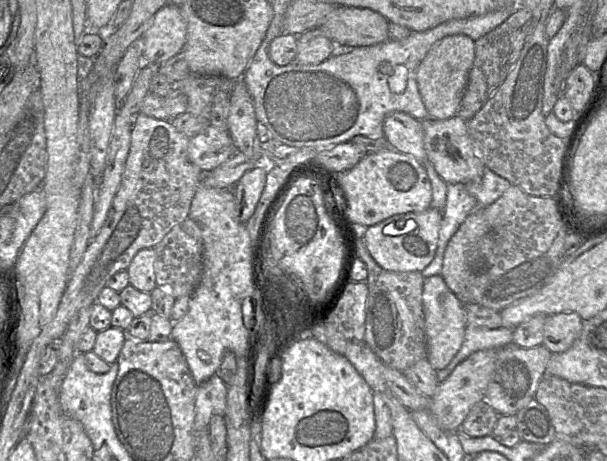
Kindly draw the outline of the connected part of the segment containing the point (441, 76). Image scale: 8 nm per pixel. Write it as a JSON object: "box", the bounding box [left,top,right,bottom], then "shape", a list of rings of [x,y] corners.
{"box":[416,34,474,120],"shape":[[[461,34],[446,36],[431,47],[416,73],[419,93],[429,117],[446,120],[457,114],[474,57],[474,41]]]}

